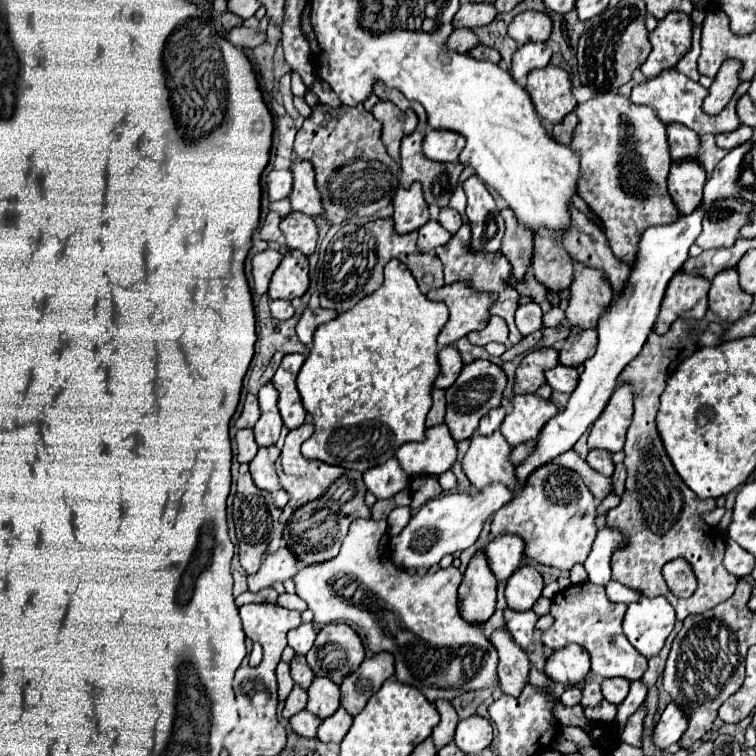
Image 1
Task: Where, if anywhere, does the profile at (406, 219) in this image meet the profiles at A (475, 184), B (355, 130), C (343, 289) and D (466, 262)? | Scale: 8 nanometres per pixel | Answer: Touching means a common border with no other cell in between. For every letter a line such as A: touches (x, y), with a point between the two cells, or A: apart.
A: apart
B: touches (395, 193)
C: touches (398, 232)
D: apart

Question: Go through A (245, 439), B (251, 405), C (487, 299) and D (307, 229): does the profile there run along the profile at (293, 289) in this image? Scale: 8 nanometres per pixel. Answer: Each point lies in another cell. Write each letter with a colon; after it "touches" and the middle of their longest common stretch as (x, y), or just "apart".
A: apart
B: apart
C: apart
D: touches (299, 250)

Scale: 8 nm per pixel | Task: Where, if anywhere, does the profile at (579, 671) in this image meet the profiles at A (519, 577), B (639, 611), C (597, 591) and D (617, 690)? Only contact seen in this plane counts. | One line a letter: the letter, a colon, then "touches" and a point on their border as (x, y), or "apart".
A: apart
B: apart
C: touches (580, 647)
D: apart

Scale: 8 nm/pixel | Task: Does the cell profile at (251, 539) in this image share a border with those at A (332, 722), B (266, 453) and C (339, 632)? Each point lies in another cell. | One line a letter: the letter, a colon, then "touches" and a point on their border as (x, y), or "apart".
A: apart
B: touches (259, 487)
C: apart

